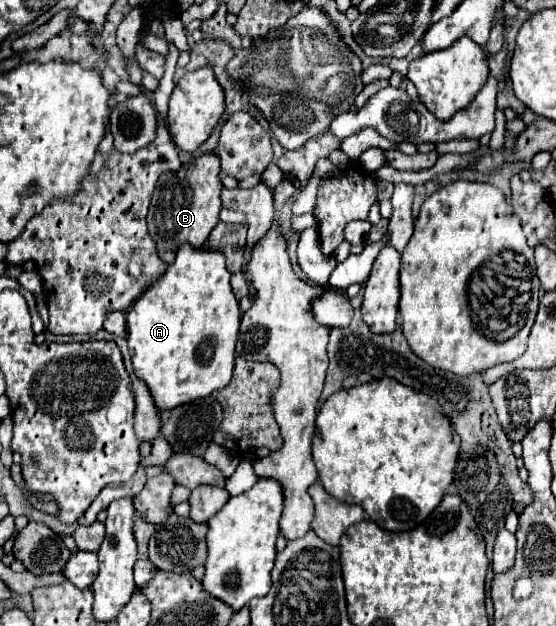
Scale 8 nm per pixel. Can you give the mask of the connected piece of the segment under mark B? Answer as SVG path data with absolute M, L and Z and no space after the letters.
M205 153L189 163L183 163L179 171L163 173L159 177L151 199L147 223L149 223L149 235L157 243L159 255L165 263L173 263L181 243L203 247L209 233L219 223L221 191L223 191L219 173L221 173L219 157L215 153Z

